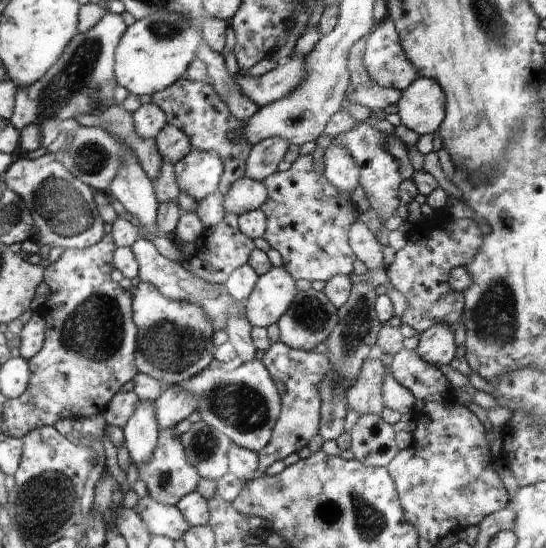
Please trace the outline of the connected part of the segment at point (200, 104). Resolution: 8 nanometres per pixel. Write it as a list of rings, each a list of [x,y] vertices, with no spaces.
[[[182,78],[165,91],[156,92],[152,96],[152,103],[164,112],[167,124],[176,126],[190,140],[192,149],[214,153],[221,158],[225,171],[221,177],[220,187],[217,189],[220,195],[226,195],[231,185],[245,176],[245,164],[253,146],[244,137],[230,141],[227,133],[240,131],[246,121],[237,120],[229,112],[228,106],[215,93],[210,84]]]

